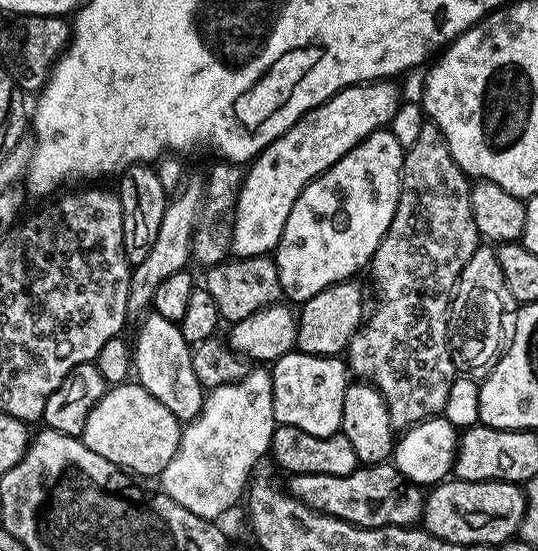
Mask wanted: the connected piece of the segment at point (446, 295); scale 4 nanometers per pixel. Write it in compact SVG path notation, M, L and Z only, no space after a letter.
M429 120L423 121L420 128L420 136L416 140L416 144L405 147L402 156L402 191L398 197L396 212L392 216L392 224L388 228L388 232L380 240L380 244L376 248L374 257L371 258L368 267L368 274L374 277L374 290L378 293L378 303L375 306L373 303L368 317L359 326L358 331L354 333L350 345L344 351L344 358L348 363L349 373L355 379L371 383L384 396L386 407L390 413L390 423L394 425L395 431L398 432L407 431L411 426L422 422L426 418L441 415L445 411L448 392L452 388L456 377L454 356L448 337L448 311L452 305L452 295L458 285L458 278L462 274L464 264L468 264L468 260L472 260L472 252L476 252L476 248L480 245L480 235L476 228L476 220L472 216L471 185L471 179L456 164L456 160L452 156L452 152L448 148L448 144L444 140L444 136L440 132L438 125Z

